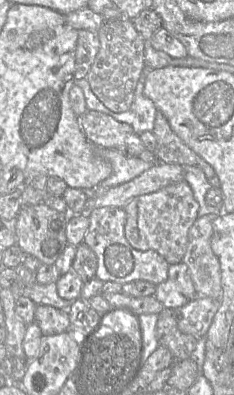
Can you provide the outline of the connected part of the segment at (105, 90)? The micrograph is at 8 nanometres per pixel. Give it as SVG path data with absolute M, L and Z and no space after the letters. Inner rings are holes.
M126 17L106 20L99 28L100 49L86 76L95 96L111 111L123 113L131 108L136 85L145 67L145 39Z

